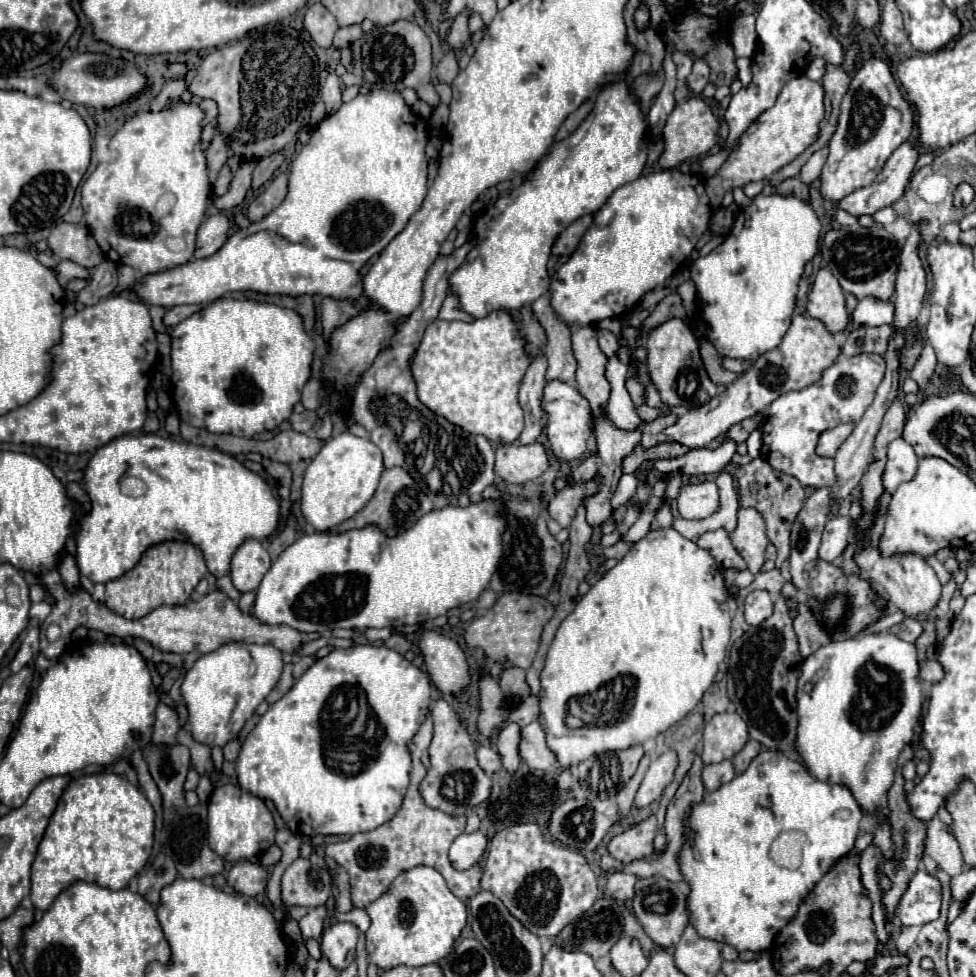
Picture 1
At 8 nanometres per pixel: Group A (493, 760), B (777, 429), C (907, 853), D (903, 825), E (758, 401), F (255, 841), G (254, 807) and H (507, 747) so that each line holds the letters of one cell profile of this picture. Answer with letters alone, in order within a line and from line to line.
A
B
C D
E
F G
H

